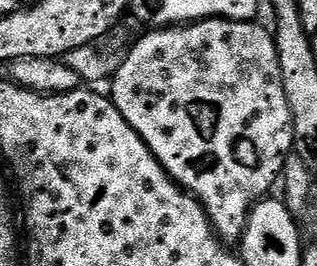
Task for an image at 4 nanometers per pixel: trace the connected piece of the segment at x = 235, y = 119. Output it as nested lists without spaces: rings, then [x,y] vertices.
[[[214,18],[211,20],[195,20],[191,24],[174,24],[172,26],[154,27],[154,32],[141,36],[133,44],[133,49],[124,53],[121,65],[111,81],[111,99],[123,114],[123,118],[143,138],[143,142],[155,154],[157,161],[163,166],[163,170],[170,176],[180,188],[190,192],[200,202],[207,218],[211,222],[222,244],[226,246],[240,245],[249,211],[258,200],[268,197],[273,188],[273,183],[282,179],[285,164],[291,158],[294,151],[293,146],[293,119],[291,110],[287,106],[287,94],[283,94],[283,78],[279,74],[279,54],[273,41],[273,32],[269,31],[257,22],[247,20],[222,20]]]

